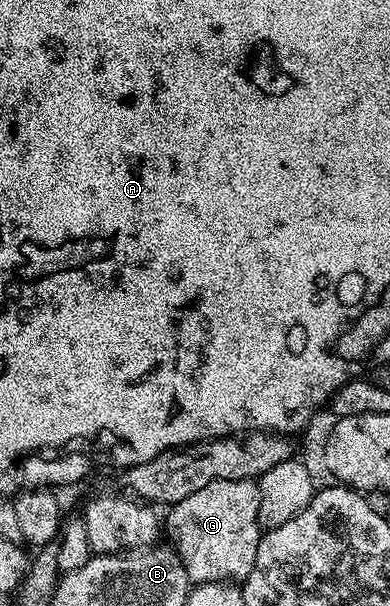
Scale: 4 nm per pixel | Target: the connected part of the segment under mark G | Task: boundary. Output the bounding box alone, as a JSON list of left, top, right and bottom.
[164,480,263,584]

